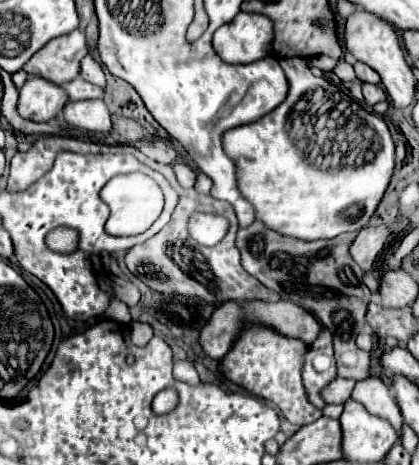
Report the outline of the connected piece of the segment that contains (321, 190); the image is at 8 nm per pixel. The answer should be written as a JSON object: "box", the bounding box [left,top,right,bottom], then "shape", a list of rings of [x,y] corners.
{"box":[223,56,395,240],"shape":[[[297,56],[281,58],[279,64],[289,80],[287,98],[263,118],[251,124],[231,128],[223,134],[223,148],[237,162],[239,190],[253,204],[257,218],[265,222],[267,228],[273,228],[275,232],[281,232],[285,236],[291,236],[297,240],[321,240],[321,238],[335,238],[345,232],[357,232],[363,226],[367,226],[367,222],[375,214],[377,206],[385,196],[385,190],[389,188],[389,182],[395,170],[395,146],[393,146],[389,128],[379,114],[363,110],[347,94],[343,94],[341,100],[329,98],[327,94],[333,94],[333,92],[339,94],[337,86],[331,86],[329,82],[325,82],[325,88],[321,88],[321,78],[315,78],[305,68],[303,58],[297,58]]]}

